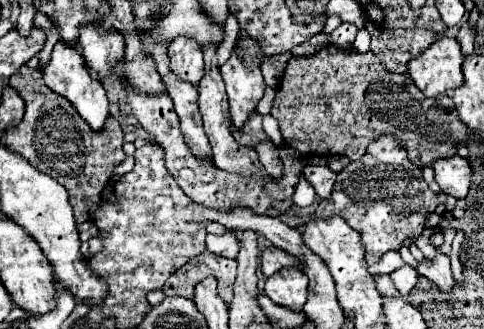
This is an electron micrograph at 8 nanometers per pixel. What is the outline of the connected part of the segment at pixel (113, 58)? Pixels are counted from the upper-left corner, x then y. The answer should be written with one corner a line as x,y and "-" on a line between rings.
84,26
80,30
80,48
84,62
96,78
106,78
120,60
124,60
124,36
114,30
96,30
96,26

